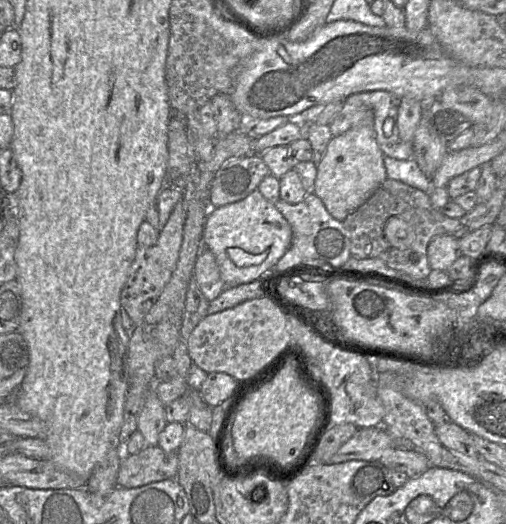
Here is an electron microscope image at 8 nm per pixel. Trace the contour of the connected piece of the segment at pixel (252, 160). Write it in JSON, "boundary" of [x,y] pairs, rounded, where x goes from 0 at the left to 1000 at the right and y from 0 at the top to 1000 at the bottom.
{"boundary":[[[516,294],[457,300],[425,330],[413,368],[415,397],[482,380],[536,332]]]}

